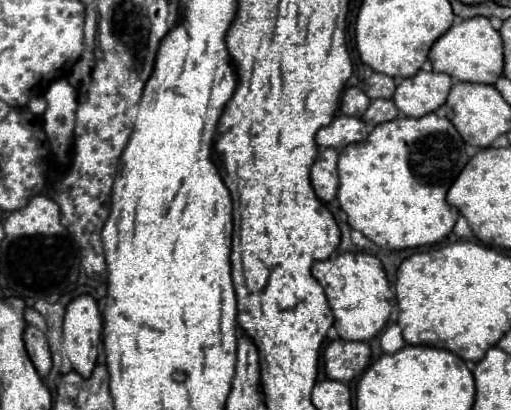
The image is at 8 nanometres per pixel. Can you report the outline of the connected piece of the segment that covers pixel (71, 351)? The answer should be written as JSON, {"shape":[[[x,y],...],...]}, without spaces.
{"shape":[[[77,296],[69,306],[63,322],[63,350],[81,376],[89,378],[97,364],[97,346],[101,338],[103,316],[93,296]]]}

